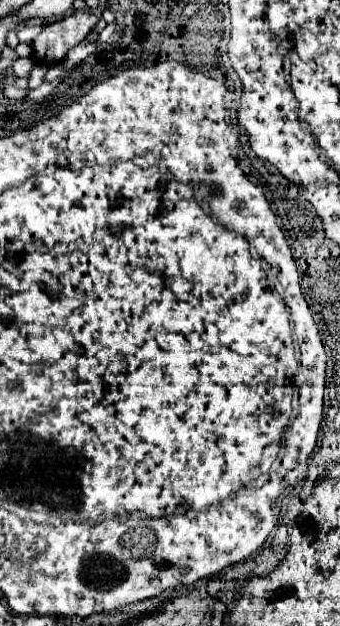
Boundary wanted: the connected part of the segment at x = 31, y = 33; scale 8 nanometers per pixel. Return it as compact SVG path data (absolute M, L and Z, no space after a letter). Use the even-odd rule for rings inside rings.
M33 25L33 27L21 27L17 37L20 42L29 42L33 41L37 35L41 32L42 27L39 25Z

